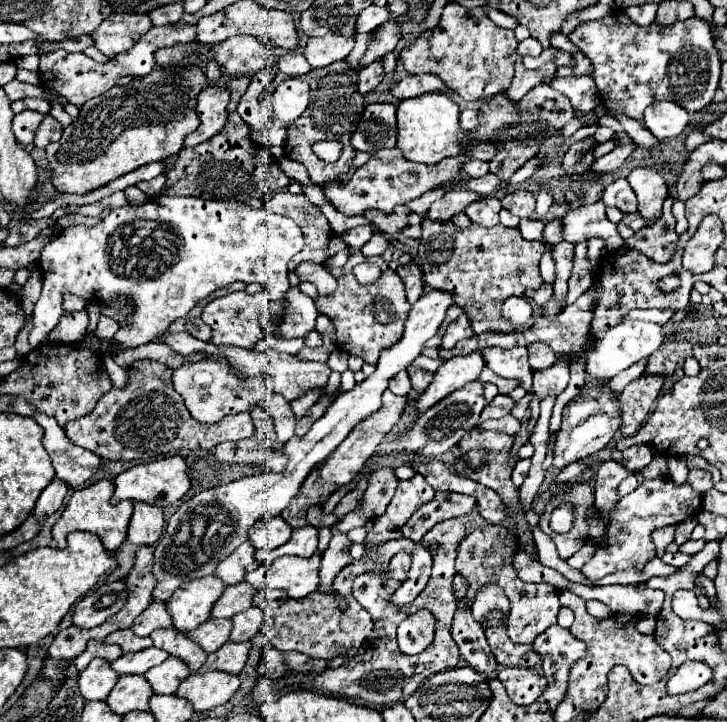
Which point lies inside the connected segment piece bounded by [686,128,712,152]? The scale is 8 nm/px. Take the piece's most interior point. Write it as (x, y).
(696, 137)

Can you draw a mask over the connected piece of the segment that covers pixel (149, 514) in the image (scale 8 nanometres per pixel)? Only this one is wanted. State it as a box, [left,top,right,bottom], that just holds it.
[128,502,164,546]

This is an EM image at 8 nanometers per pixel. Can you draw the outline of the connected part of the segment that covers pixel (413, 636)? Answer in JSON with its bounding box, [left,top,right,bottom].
[398,610,434,654]

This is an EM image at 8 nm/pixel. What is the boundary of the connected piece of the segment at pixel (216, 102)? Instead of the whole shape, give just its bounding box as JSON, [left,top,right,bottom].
[186,86,230,146]

